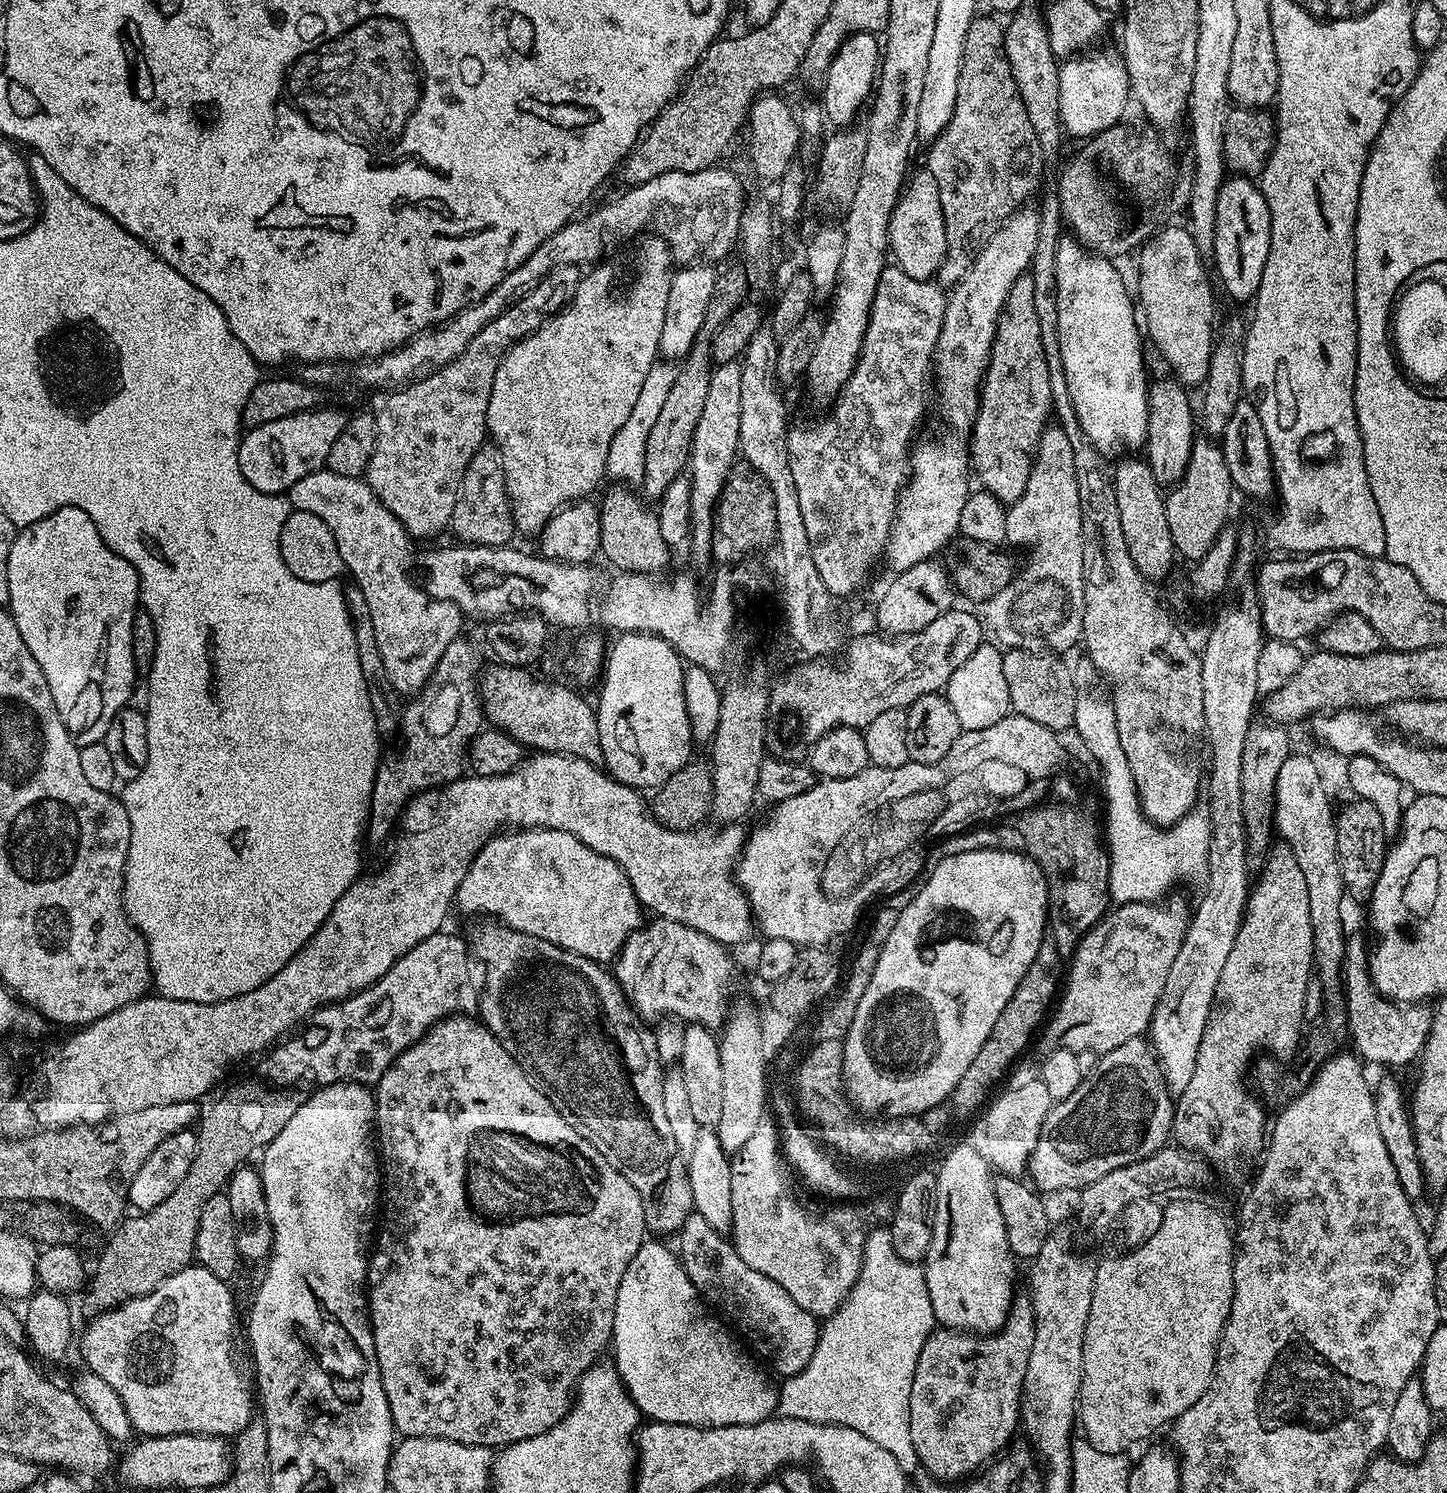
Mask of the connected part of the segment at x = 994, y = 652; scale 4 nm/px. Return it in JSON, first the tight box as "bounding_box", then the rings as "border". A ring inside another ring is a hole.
{"bounding_box":[946,642,1011,731],"border":[[[982,642],[954,674],[950,674],[950,682],[946,695],[950,706],[954,706],[954,714],[958,714],[958,722],[963,731],[982,730],[985,726],[994,726],[1002,717],[1009,715],[1011,709],[1010,693],[1007,690],[1003,673],[1003,656],[995,643]]]}

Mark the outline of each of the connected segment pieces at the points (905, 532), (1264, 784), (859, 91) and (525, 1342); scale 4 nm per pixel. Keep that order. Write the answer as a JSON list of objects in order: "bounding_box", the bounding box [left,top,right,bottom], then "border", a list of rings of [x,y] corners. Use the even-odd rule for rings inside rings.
[{"bounding_box":[882,206,1040,573],"border":[[[1021,206],[1006,217],[1000,228],[988,239],[984,249],[976,255],[970,270],[966,270],[964,277],[951,289],[948,296],[934,357],[934,404],[940,407],[941,424],[925,440],[917,439],[910,449],[908,482],[900,489],[900,498],[896,501],[896,517],[890,526],[882,557],[883,563],[888,563],[893,573],[905,572],[918,562],[933,559],[957,539],[962,522],[962,506],[966,506],[970,495],[970,437],[976,421],[976,411],[980,408],[980,385],[984,382],[984,371],[988,369],[998,318],[1010,294],[1010,286],[1014,286],[1016,279],[1029,271],[1038,241],[1040,213],[1035,207],[1028,207]]]},{"bounding_box":[1240,722,1290,846],"border":[[[1271,722],[1253,723],[1246,734],[1246,746],[1242,746],[1242,780],[1240,782],[1244,835],[1249,845],[1268,846],[1274,840],[1274,801],[1276,779],[1282,762],[1290,755],[1287,727]]]},{"bounding_box":[822,32,882,129],"border":[[[853,32],[842,42],[838,54],[830,62],[827,72],[823,73],[822,85],[824,84],[824,104],[822,111],[829,125],[837,129],[847,128],[853,123],[852,120],[869,103],[873,95],[880,61],[882,59],[882,44],[873,33]]]},{"bounding_box":[366,1014,646,1450],"border":[[[457,1014],[448,1016],[444,1020],[430,1028],[414,1046],[405,1050],[396,1061],[382,1074],[382,1078],[374,1085],[376,1097],[376,1119],[374,1121],[375,1131],[378,1133],[378,1152],[382,1157],[382,1224],[384,1229],[380,1232],[380,1241],[375,1241],[374,1251],[368,1261],[368,1282],[366,1295],[368,1298],[368,1318],[372,1326],[372,1337],[374,1338],[374,1350],[378,1358],[378,1370],[382,1374],[382,1390],[386,1390],[386,1402],[390,1406],[390,1418],[393,1429],[401,1437],[405,1436],[429,1436],[430,1438],[446,1438],[463,1444],[473,1444],[499,1450],[505,1444],[522,1442],[526,1438],[534,1438],[546,1430],[550,1430],[559,1422],[568,1409],[571,1408],[576,1386],[580,1382],[580,1375],[591,1368],[593,1364],[601,1359],[600,1351],[607,1349],[612,1343],[612,1327],[614,1326],[614,1306],[618,1302],[618,1286],[622,1286],[622,1274],[626,1274],[626,1266],[638,1254],[646,1239],[644,1226],[644,1211],[642,1210],[642,1198],[630,1182],[604,1157],[604,1153],[596,1149],[593,1144],[586,1142],[562,1114],[550,1102],[550,1098],[542,1091],[539,1084],[532,1079],[528,1073],[514,1062],[514,1058],[496,1040],[495,1034],[489,1032],[487,1027],[479,1019],[471,1020],[468,1014]]]}]

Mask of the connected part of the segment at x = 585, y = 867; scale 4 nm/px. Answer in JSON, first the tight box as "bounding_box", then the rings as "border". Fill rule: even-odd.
{"bounding_box":[454,828,642,962],"border":[[[549,828],[504,830],[487,840],[462,878],[454,904],[464,912],[481,912],[484,918],[495,918],[508,928],[534,934],[534,938],[554,942],[597,962],[615,961],[622,946],[642,924],[641,902],[624,871],[610,858],[574,838],[574,834]]]}

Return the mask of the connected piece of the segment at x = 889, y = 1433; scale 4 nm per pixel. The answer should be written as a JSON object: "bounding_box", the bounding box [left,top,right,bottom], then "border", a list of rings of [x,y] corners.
{"bounding_box":[779,1227,936,1474],"border":[[[891,1227],[876,1228],[873,1232],[871,1229],[864,1238],[864,1261],[858,1278],[839,1310],[823,1321],[814,1358],[810,1358],[798,1375],[787,1377],[779,1385],[779,1415],[858,1430],[858,1434],[866,1434],[870,1442],[878,1442],[882,1450],[890,1450],[905,1474],[915,1473],[918,1461],[914,1442],[910,1442],[910,1386],[914,1382],[918,1354],[922,1354],[926,1338],[936,1327],[923,1267],[898,1258]]]}

